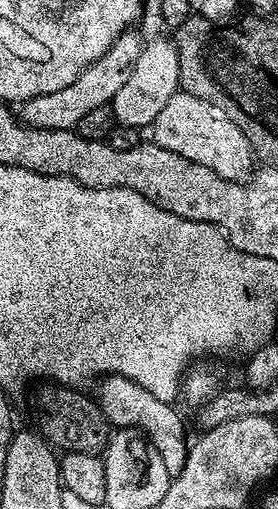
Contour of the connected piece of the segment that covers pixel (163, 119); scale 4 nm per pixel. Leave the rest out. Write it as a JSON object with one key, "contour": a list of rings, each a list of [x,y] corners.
{"contour":[[[181,89],[165,101],[165,109],[157,113],[149,131],[155,134],[152,135],[153,141],[159,147],[169,149],[197,165],[205,165],[205,169],[213,169],[213,173],[226,179],[246,180],[252,170],[253,152],[245,133],[241,133],[237,124],[224,111],[217,109],[217,105],[201,101],[201,97],[193,97]]]}

